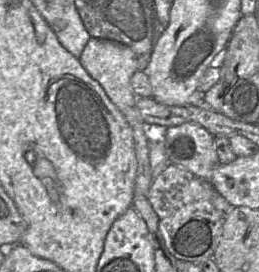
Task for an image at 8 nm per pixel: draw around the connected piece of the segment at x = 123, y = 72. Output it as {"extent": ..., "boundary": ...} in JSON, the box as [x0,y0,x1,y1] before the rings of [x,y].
{"extent":[79,36,152,196],"boundary":[[[91,36],[80,55],[79,61],[88,75],[100,84],[110,101],[122,113],[131,127],[137,161],[134,194],[147,196],[152,184],[152,174],[144,122],[136,108],[136,98],[138,97],[136,97],[130,85],[130,79],[137,71],[137,59],[134,52],[123,43]]]}

